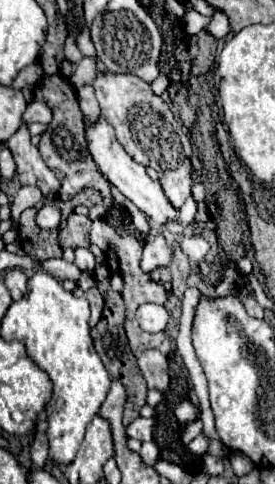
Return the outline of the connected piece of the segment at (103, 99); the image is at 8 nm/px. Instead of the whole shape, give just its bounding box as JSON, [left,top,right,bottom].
[93,75,191,207]

